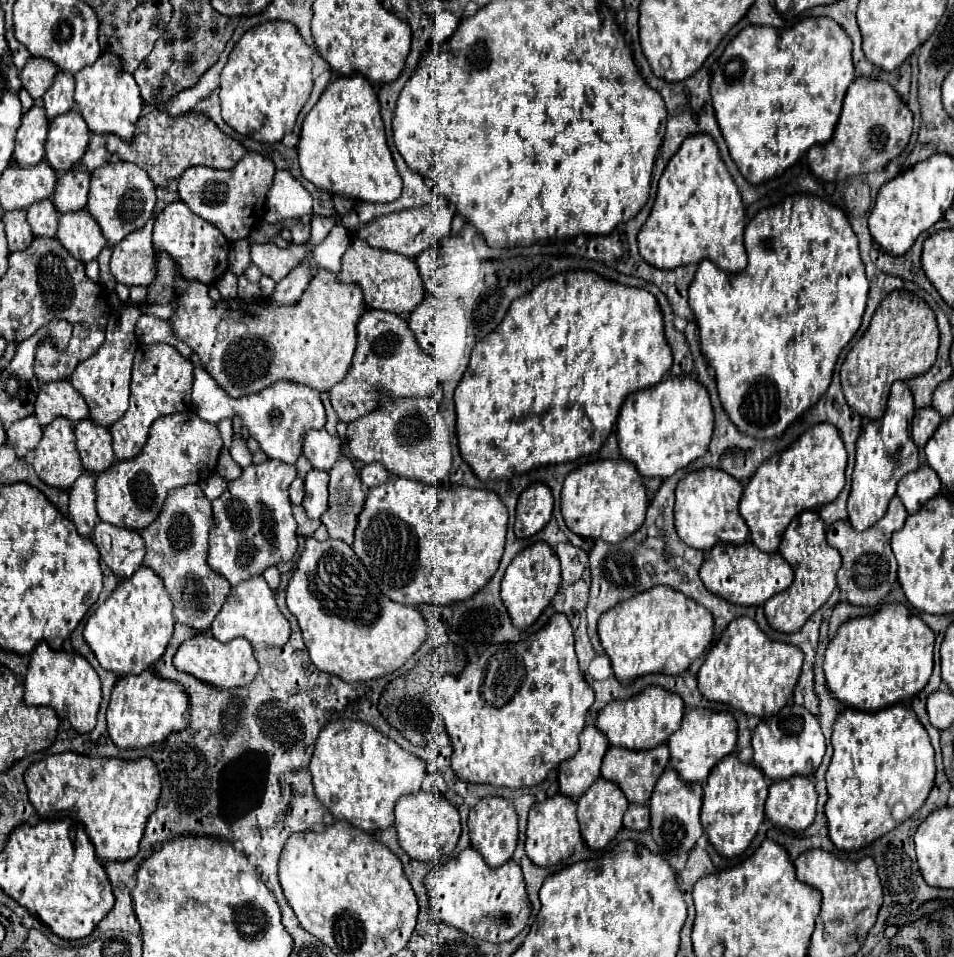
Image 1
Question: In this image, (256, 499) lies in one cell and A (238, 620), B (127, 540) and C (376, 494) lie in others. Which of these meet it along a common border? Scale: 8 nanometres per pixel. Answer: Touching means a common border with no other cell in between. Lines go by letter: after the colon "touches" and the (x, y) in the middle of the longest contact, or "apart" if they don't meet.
A: touches (247, 580)
B: apart
C: apart

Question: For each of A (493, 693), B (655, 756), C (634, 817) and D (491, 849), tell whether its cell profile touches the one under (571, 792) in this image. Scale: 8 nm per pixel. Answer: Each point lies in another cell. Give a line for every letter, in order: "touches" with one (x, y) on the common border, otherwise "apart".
A: touches (576, 750)
B: touches (602, 760)
C: apart
D: apart

